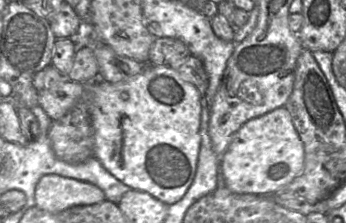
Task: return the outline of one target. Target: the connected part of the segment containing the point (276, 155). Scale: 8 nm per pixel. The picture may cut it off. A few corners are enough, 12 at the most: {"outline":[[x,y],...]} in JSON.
{"outline":[[283,106],[246,122],[219,155],[234,193],[275,195],[304,168]]}

